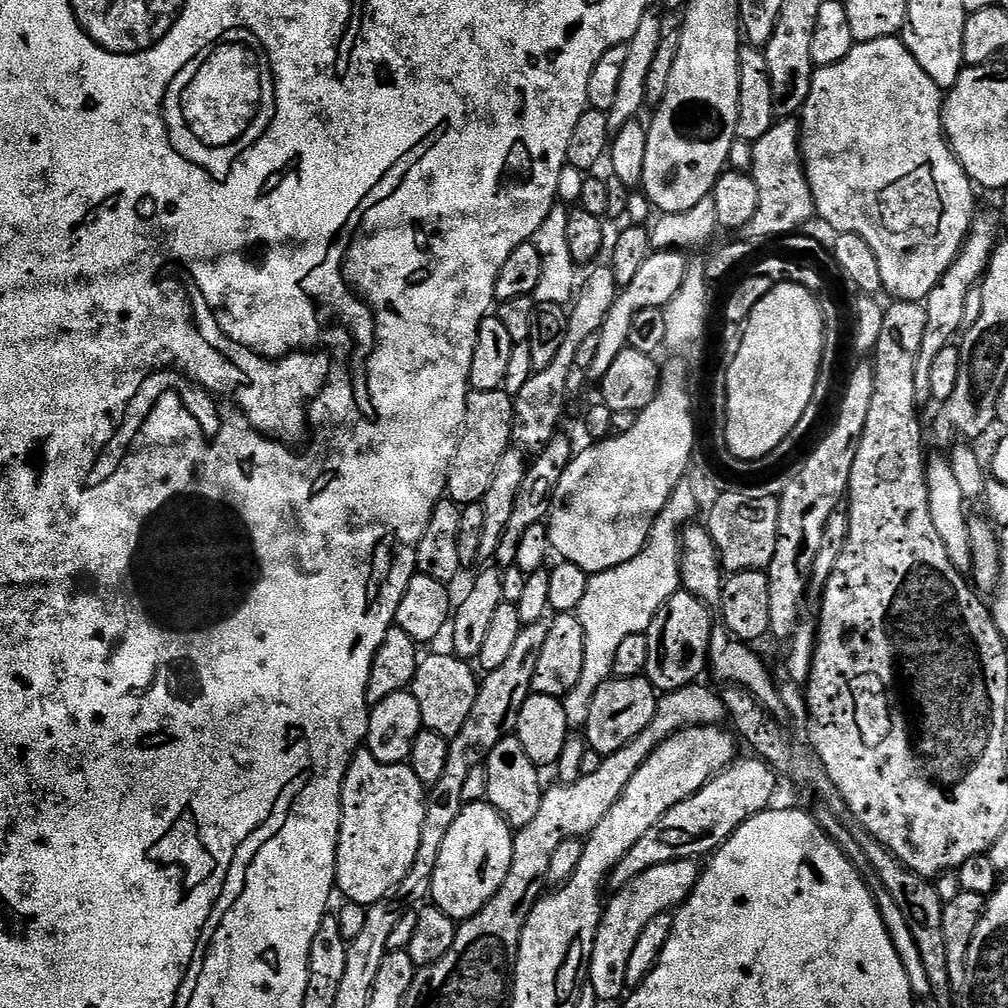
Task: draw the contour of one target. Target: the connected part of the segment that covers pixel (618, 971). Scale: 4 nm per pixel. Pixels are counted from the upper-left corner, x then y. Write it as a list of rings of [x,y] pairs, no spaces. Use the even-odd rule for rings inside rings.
[[[690,859],[654,866],[646,870],[646,874],[638,874],[634,882],[619,889],[615,893],[616,897],[610,902],[607,901],[604,915],[600,917],[598,934],[594,942],[594,954],[590,958],[588,967],[587,984],[594,986],[597,1001],[616,999],[619,1001],[625,995],[628,988],[624,977],[626,962],[630,962],[630,954],[638,943],[638,934],[642,934],[642,930],[646,930],[646,925],[653,918],[658,918],[658,914],[679,909],[680,905],[688,899],[702,871],[701,865],[696,864],[699,863],[695,859]]]

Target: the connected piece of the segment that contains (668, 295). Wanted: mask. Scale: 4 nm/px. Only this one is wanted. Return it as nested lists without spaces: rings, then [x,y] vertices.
[[[653,251],[650,258],[638,270],[638,275],[630,282],[630,286],[620,288],[616,293],[614,306],[610,306],[610,314],[606,314],[606,322],[602,322],[598,333],[598,355],[594,358],[590,369],[593,381],[599,382],[610,370],[614,358],[622,354],[622,350],[628,347],[630,338],[630,326],[634,326],[634,318],[642,314],[647,308],[665,308],[671,302],[678,290],[683,285],[690,271],[690,265],[683,251]]]

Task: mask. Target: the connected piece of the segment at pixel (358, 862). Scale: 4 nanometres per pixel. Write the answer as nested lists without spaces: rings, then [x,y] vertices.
[[[367,750],[353,756],[340,795],[340,837],[336,851],[336,888],[345,901],[367,906],[391,897],[414,866],[414,858],[418,858],[427,805],[426,786],[418,782],[418,774],[407,763],[383,764]]]

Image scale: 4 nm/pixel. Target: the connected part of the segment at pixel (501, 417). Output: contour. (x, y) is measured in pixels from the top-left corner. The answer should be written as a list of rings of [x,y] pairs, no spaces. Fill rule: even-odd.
[[[469,391],[468,413],[456,446],[456,456],[452,459],[452,468],[448,472],[447,499],[461,506],[483,501],[486,490],[490,490],[490,482],[494,482],[494,474],[502,462],[502,456],[513,443],[512,424],[515,420],[516,406],[513,397],[507,392]]]

